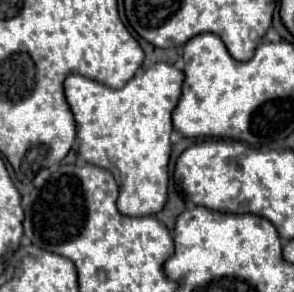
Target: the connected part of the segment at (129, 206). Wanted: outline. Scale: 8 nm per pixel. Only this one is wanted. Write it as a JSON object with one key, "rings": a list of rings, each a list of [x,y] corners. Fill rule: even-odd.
{"rings":[[[158,62],[158,64],[150,66],[148,70],[136,74],[120,90],[114,90],[110,86],[104,86],[96,80],[80,76],[80,74],[70,74],[64,82],[66,100],[76,118],[76,124],[78,124],[78,140],[80,140],[78,156],[84,162],[102,166],[114,174],[118,188],[120,188],[118,210],[126,216],[158,214],[168,200],[168,178],[170,178],[168,162],[170,162],[170,154],[172,154],[170,134],[174,130],[172,112],[180,100],[182,84],[184,84],[184,72],[166,62]]]}

